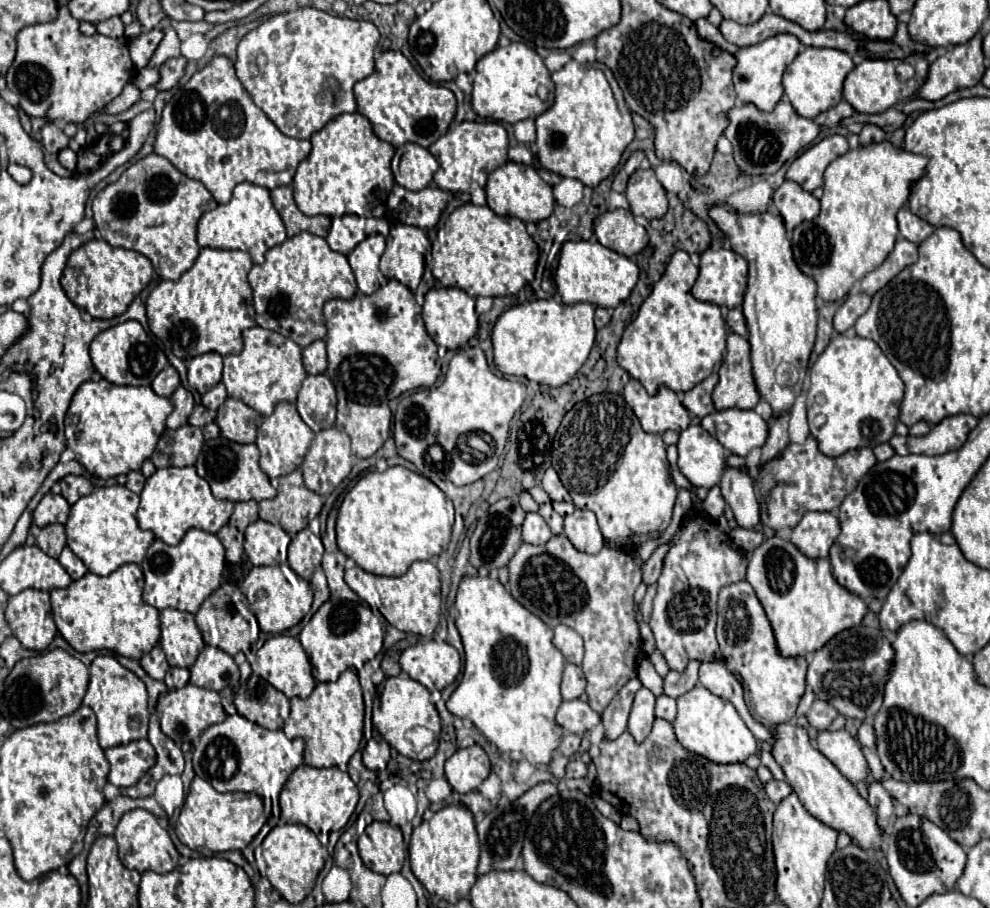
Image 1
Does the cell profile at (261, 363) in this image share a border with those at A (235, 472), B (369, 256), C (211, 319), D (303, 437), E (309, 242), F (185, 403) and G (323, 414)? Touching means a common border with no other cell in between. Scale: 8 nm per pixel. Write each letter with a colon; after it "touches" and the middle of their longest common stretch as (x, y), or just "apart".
A: apart
B: apart
C: touches (242, 342)
D: touches (276, 404)
E: touches (281, 334)
F: apart
G: touches (299, 388)

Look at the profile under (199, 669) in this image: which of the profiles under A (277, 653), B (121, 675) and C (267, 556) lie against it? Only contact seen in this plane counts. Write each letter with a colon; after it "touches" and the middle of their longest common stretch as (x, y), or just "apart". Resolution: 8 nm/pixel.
A: apart
B: apart
C: apart

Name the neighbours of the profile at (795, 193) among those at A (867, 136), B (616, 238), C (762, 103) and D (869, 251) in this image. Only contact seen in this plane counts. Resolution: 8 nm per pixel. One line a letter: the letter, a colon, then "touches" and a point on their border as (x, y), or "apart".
A: apart
B: apart
C: apart
D: touches (808, 220)

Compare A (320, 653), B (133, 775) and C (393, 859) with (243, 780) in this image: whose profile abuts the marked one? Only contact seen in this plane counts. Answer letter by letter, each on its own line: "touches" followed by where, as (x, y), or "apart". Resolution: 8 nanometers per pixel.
A: apart
B: apart
C: apart

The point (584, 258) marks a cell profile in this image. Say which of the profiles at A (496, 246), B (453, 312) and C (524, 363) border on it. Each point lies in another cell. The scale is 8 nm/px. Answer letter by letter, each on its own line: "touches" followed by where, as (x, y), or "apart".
A: apart
B: apart
C: touches (578, 302)

